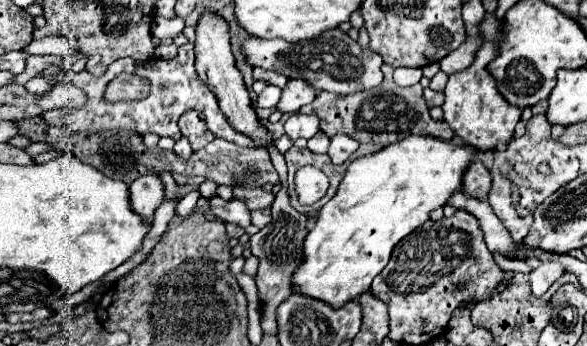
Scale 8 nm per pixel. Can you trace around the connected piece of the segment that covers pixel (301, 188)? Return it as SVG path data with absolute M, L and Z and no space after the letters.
M303 166L295 178L295 190L299 194L301 204L313 204L325 196L325 188L329 188L329 178L315 166Z

